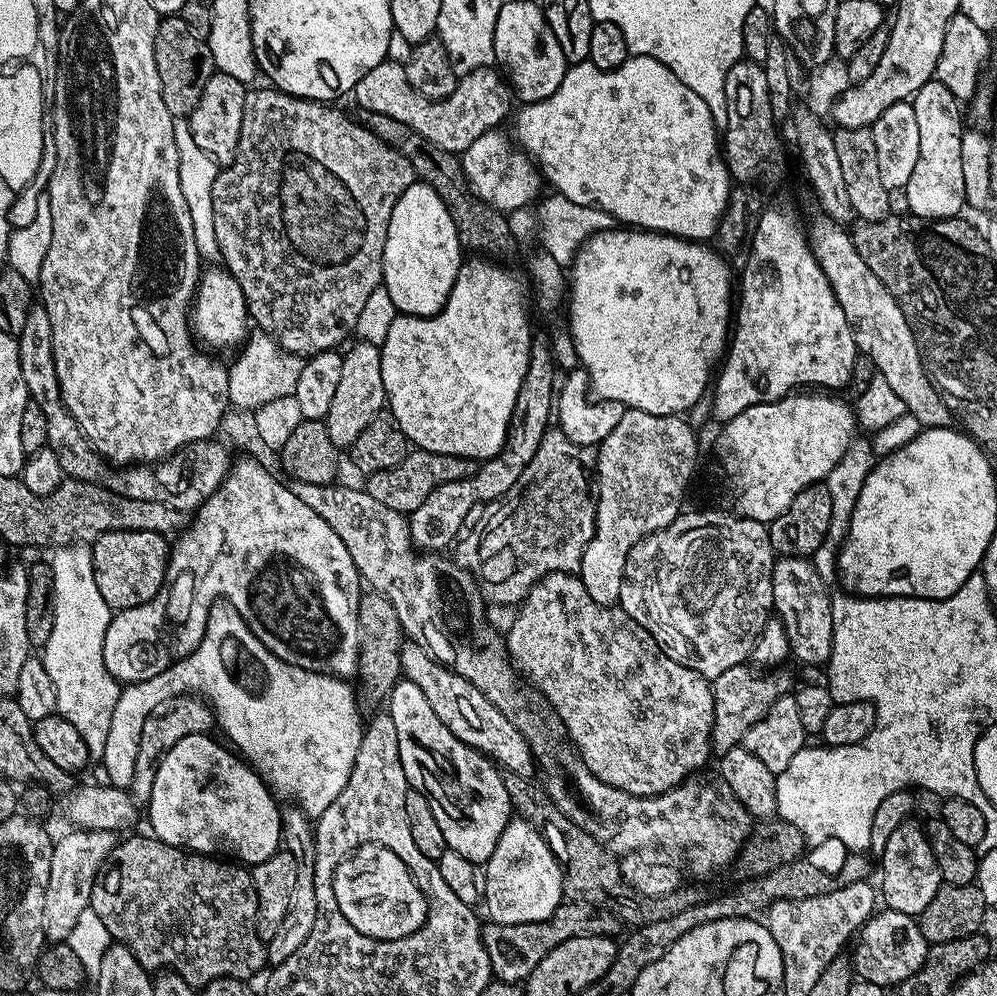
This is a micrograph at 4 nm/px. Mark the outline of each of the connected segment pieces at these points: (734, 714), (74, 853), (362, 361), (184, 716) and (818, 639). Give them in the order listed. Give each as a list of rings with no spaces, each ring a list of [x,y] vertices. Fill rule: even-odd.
[[[747,663],[732,666],[722,674],[713,677],[712,693],[714,694],[714,722],[712,723],[712,749],[715,755],[721,756],[739,747],[750,726],[760,722],[778,702],[780,696],[789,695],[793,691],[792,676],[784,670],[760,671],[750,668]],[[760,672],[764,672],[760,674]]]
[[[68,830],[61,840],[57,839],[52,845],[52,857],[50,858],[50,882],[46,886],[44,895],[44,935],[49,941],[67,941],[74,922],[78,922],[78,914],[89,911],[92,903],[92,891],[98,870],[102,862],[110,854],[110,850],[116,847],[118,836],[113,832],[93,832],[91,830]]]
[[[360,340],[349,352],[343,353],[343,359],[338,390],[334,393],[333,402],[323,422],[330,430],[330,442],[334,442],[338,449],[348,450],[358,438],[358,434],[362,434],[362,430],[370,426],[370,418],[385,411],[386,397],[382,382],[380,350],[377,345]]]
[[[185,694],[175,696],[159,706],[154,706],[150,714],[142,722],[142,734],[140,741],[136,744],[136,761],[134,762],[134,778],[130,785],[130,792],[133,797],[146,798],[154,786],[154,774],[156,765],[174,746],[174,742],[182,742],[190,734],[199,732],[207,733],[208,727],[214,724],[214,713],[207,700],[199,694]]]
[[[782,556],[772,565],[772,606],[782,622],[788,639],[788,651],[804,664],[827,665],[832,658],[834,618],[833,593],[818,574],[815,563],[802,556]]]

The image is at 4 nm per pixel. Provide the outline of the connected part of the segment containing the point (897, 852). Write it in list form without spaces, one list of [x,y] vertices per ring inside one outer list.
[[[909,822],[894,830],[890,842],[886,842],[886,850],[878,858],[878,878],[879,874],[882,900],[883,903],[884,900],[888,903],[885,905],[891,911],[919,917],[926,910],[926,906],[930,906],[930,898],[938,894],[942,881],[934,850],[930,850],[928,833],[921,825],[919,828],[915,822]]]

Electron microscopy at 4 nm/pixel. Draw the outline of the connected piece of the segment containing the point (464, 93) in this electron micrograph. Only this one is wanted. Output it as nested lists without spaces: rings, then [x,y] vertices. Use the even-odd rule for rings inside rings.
[[[398,59],[383,60],[370,74],[358,82],[354,90],[354,97],[361,104],[364,112],[377,112],[387,114],[390,118],[398,118],[398,122],[406,122],[422,138],[430,138],[434,146],[442,146],[442,150],[461,154],[471,145],[476,138],[482,137],[487,131],[499,129],[504,119],[513,111],[513,89],[509,81],[495,67],[479,68],[473,72],[459,77],[456,81],[454,94],[445,100],[428,100],[410,86],[406,78],[406,70]]]

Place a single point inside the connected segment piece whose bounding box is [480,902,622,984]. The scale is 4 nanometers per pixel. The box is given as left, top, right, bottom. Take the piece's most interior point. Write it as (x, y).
(514, 949)

